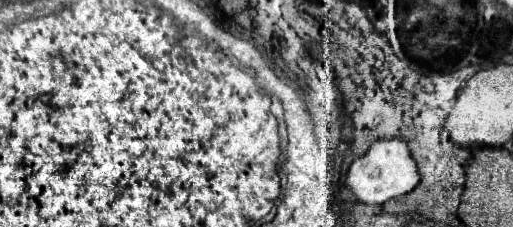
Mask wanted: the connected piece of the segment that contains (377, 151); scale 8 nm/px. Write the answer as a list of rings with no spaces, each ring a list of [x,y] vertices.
[[[400,138],[390,140],[378,140],[366,154],[356,158],[346,174],[346,188],[352,190],[358,202],[362,204],[384,204],[390,198],[398,198],[406,192],[410,192],[420,182],[420,176],[416,172],[416,162],[412,160],[408,146]]]

